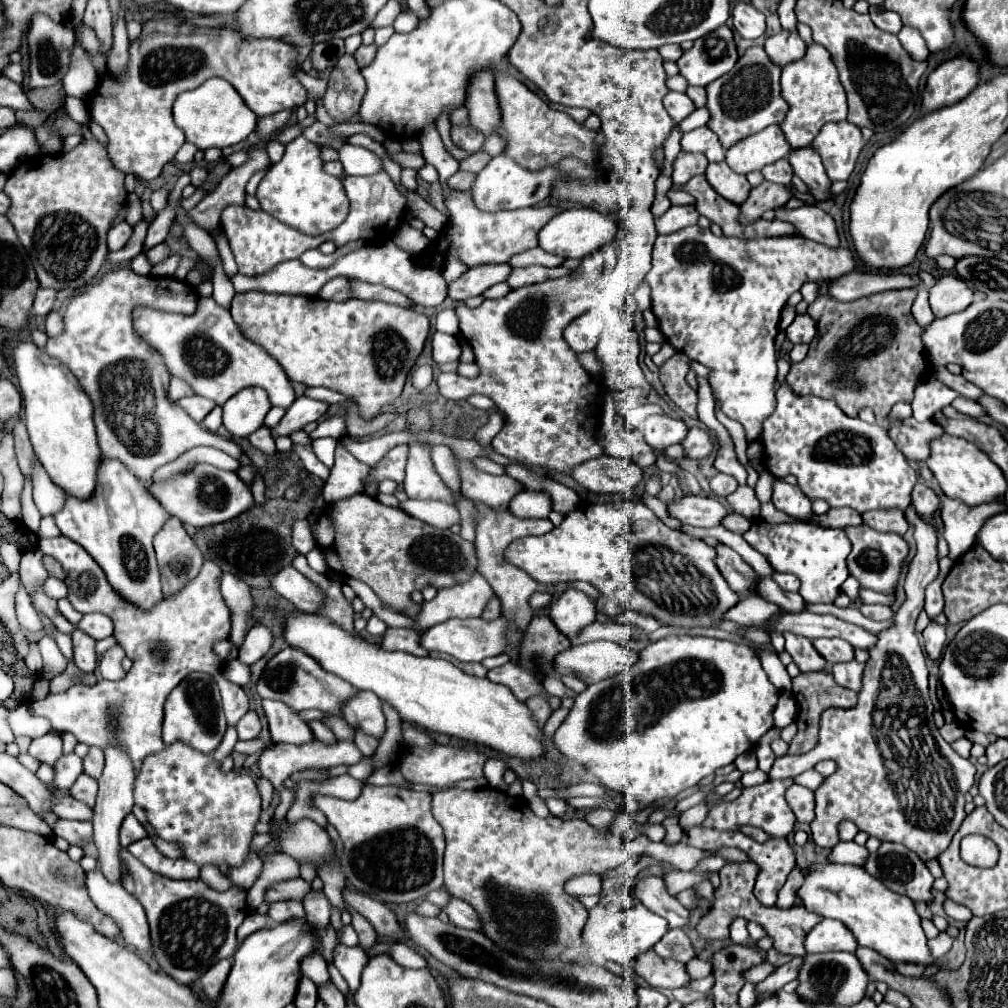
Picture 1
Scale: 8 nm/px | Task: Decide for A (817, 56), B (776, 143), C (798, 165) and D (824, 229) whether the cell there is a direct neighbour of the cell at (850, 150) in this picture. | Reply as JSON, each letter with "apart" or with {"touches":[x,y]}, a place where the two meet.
{"A":{"touches":[825,124]},"B":"apart","C":{"touches":[822,162]},"D":"apart"}

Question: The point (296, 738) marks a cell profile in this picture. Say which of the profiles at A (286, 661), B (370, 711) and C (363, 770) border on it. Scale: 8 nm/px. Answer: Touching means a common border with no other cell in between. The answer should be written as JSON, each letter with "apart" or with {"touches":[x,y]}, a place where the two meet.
{"A":{"touches":[281,702]},"B":"apart","C":"apart"}

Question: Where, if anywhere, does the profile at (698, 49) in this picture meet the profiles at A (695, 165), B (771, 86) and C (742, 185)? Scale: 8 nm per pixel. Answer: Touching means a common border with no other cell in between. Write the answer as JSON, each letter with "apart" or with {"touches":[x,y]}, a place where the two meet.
{"A":"apart","B":{"touches":[723,74]},"C":"apart"}

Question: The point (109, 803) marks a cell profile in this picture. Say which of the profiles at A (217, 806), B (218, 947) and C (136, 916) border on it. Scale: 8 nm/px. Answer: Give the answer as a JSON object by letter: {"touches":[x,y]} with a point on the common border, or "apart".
{"A":{"touches":[133,789]},"B":{"touches":[121,865]},"C":{"touches":[107,878]}}

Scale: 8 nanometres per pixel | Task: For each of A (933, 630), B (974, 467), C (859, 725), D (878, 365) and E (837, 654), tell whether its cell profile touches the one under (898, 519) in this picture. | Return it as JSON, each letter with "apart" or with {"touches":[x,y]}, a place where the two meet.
{"A":"apart","B":"apart","C":{"touches":[905,517]},"D":"apart","E":"apart"}

